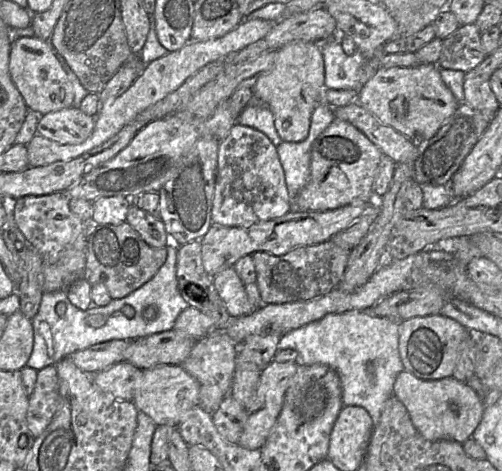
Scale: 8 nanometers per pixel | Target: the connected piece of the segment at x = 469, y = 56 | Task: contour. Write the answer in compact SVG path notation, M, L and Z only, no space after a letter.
M473 24L460 25L449 37L443 40L443 46L437 66L468 73L485 58L481 43L481 32Z

